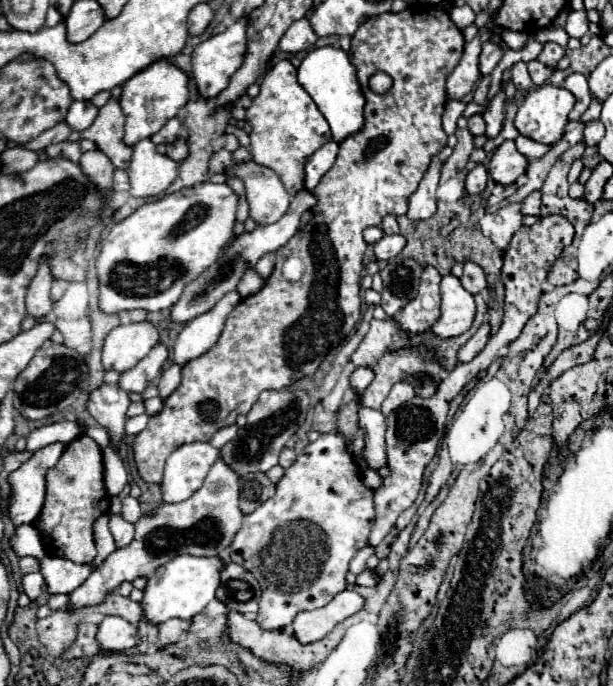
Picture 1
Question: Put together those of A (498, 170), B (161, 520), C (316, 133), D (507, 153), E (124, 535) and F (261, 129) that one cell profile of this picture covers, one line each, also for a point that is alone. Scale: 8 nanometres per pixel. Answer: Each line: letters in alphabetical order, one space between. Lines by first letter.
A D
B
C F
E

